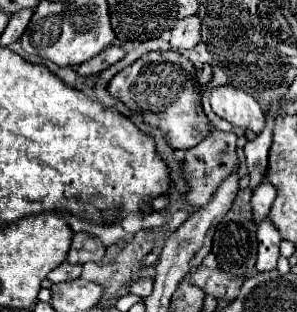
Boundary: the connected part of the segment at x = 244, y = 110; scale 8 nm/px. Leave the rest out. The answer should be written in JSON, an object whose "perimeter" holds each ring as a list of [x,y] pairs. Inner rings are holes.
{"perimeter":[[[220,85],[210,91],[210,105],[212,111],[230,121],[240,129],[252,129],[256,133],[264,127],[264,111],[258,101],[240,87],[234,85]]]}

